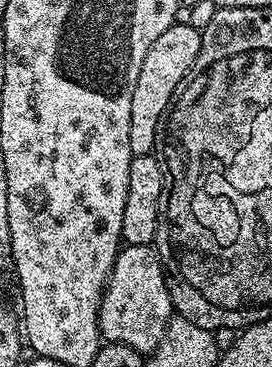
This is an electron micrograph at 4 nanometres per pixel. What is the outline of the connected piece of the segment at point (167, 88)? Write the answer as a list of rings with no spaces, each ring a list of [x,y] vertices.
[[[190,24],[170,26],[148,48],[148,56],[144,56],[144,64],[140,64],[140,76],[136,76],[136,88],[132,92],[132,121],[128,123],[128,144],[131,155],[149,154],[154,149],[156,128],[166,109],[170,98],[174,96],[176,88],[184,76],[196,64],[196,56],[200,52],[202,32],[192,28]]]

